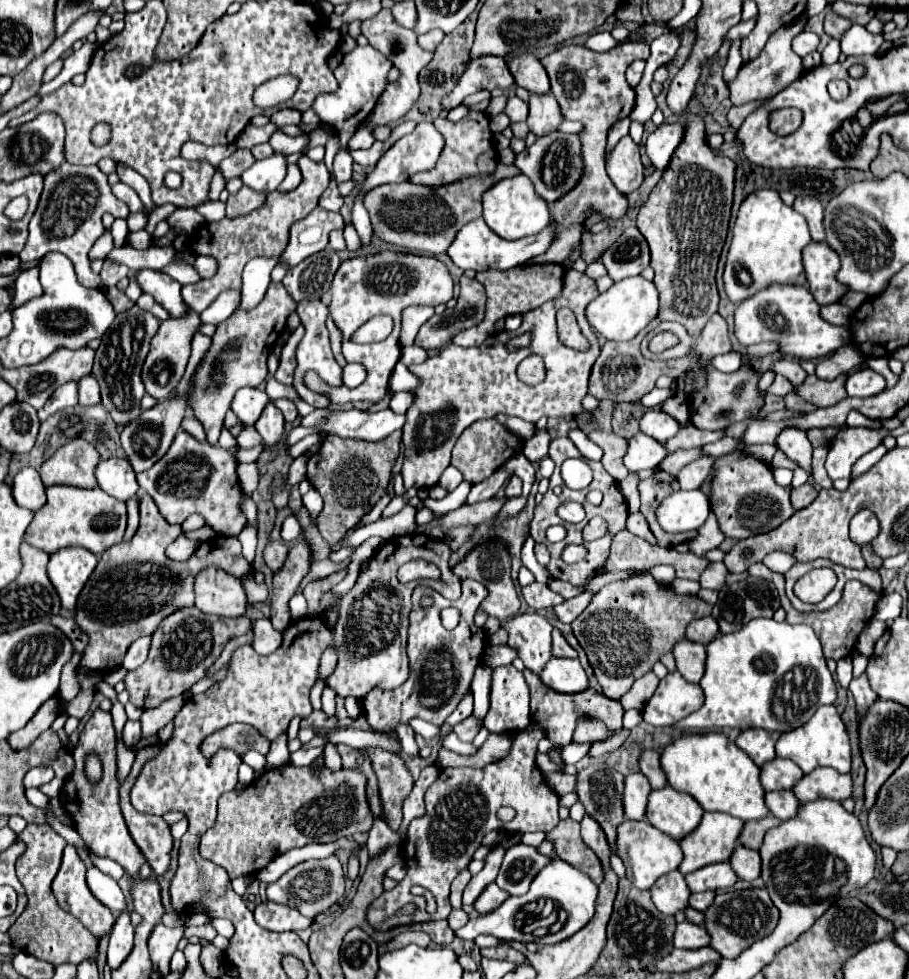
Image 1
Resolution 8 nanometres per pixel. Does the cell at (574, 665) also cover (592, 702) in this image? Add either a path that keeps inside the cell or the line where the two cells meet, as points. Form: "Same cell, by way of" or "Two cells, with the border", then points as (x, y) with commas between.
Two cells, with the border (539, 675), (540, 680), (548, 688), (552, 688), (556, 692), (573, 694), (586, 691), (589, 688)

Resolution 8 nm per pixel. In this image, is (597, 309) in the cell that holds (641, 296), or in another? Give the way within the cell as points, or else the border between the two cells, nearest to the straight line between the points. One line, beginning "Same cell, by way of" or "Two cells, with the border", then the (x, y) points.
Same cell, by way of (619, 310)

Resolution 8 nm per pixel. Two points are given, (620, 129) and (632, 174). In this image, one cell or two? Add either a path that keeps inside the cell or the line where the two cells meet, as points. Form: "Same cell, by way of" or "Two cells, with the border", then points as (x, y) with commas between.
Two cells, with the border (608, 150), (611, 150), (616, 144), (618, 144), (618, 142), (622, 138), (624, 138), (624, 136), (629, 136)

